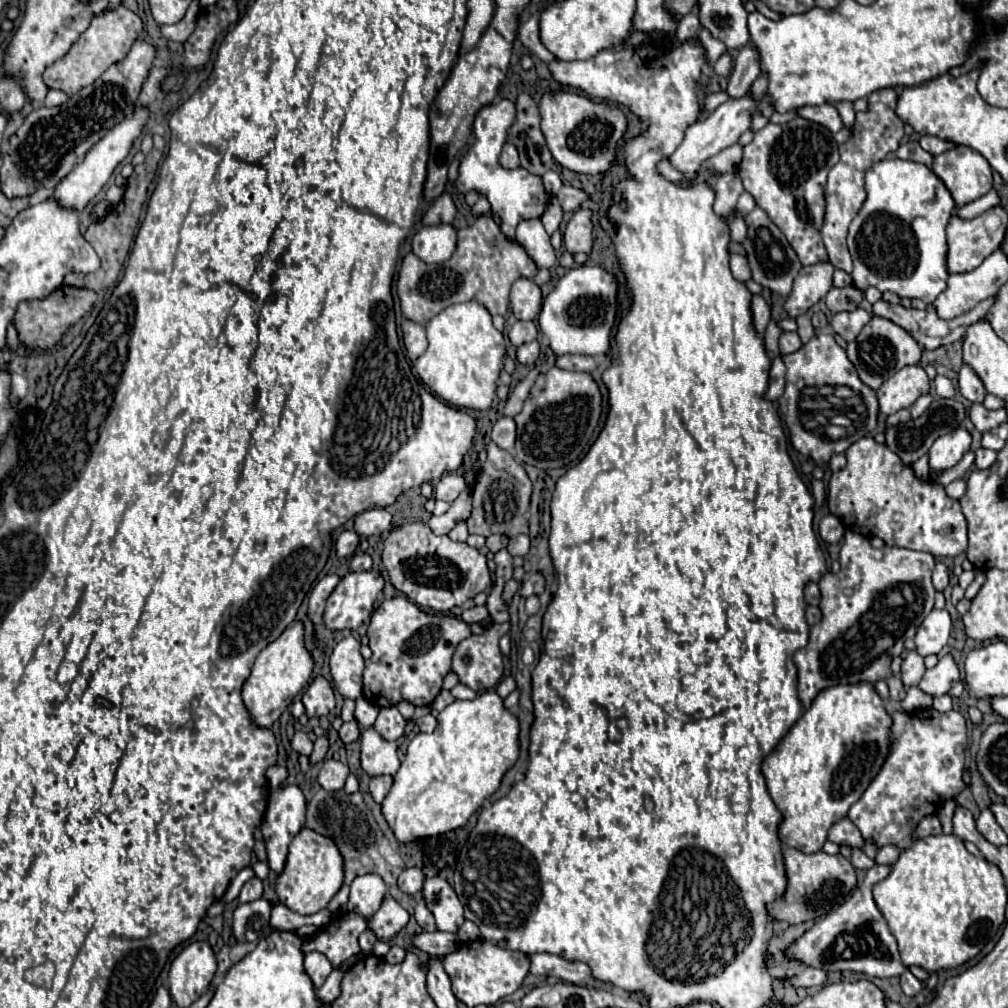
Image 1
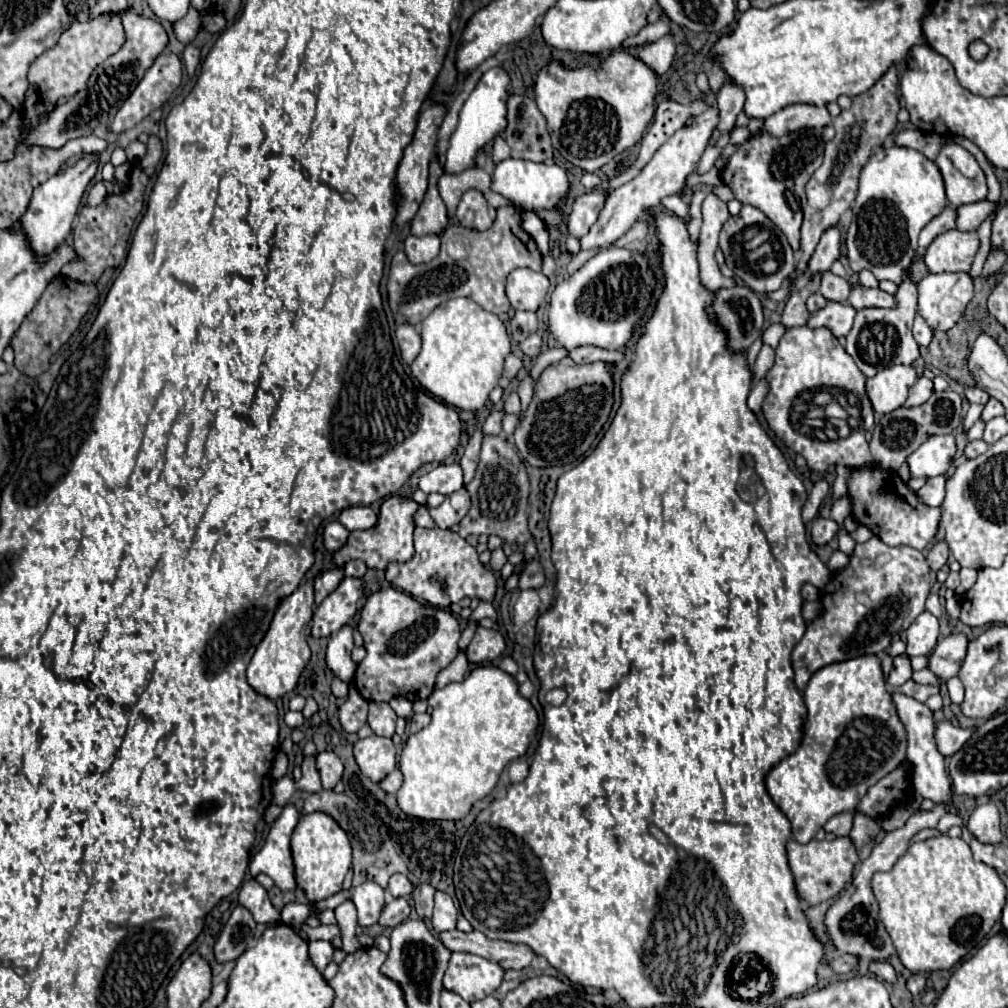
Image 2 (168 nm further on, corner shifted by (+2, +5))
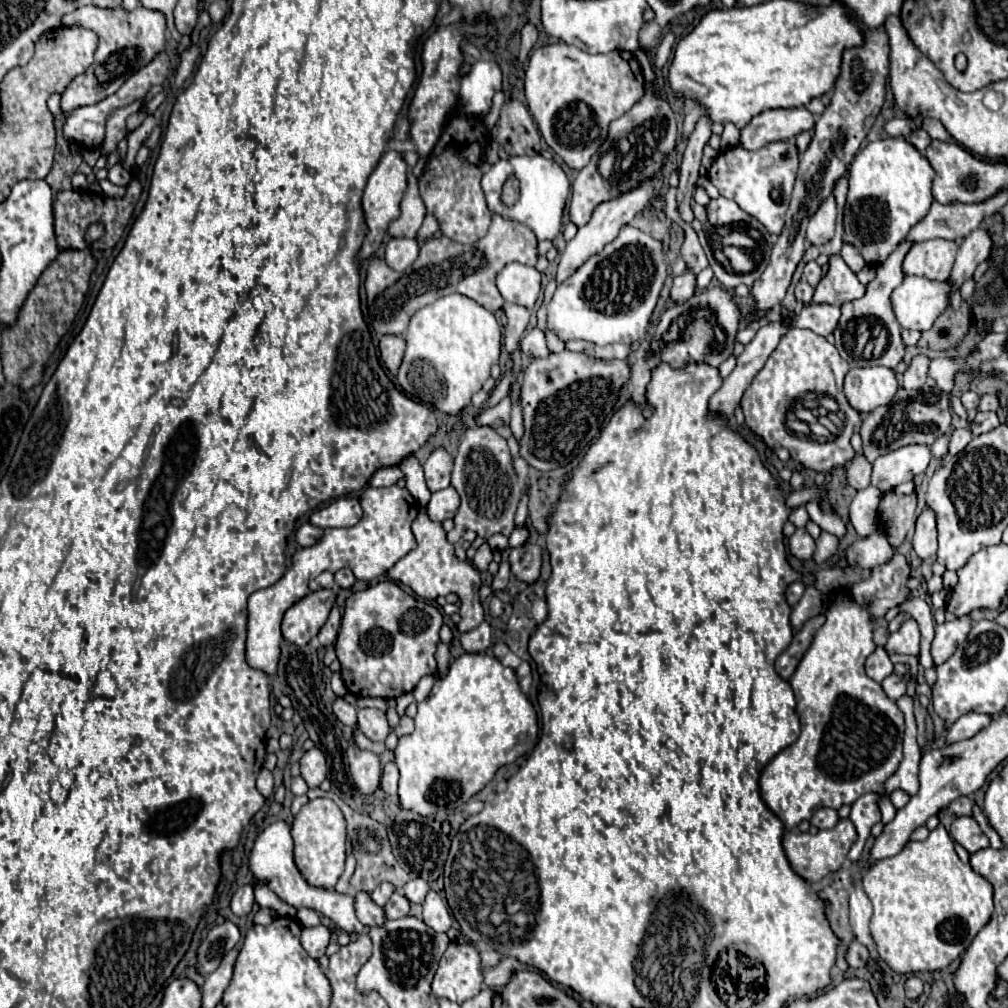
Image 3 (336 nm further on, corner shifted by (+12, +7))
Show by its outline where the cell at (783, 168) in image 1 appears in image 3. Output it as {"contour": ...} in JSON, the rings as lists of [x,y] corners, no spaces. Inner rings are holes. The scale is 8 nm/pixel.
{"contour":[[[772,142],[756,152],[748,152],[742,146],[720,152],[712,168],[708,170],[708,178],[718,188],[720,196],[734,200],[744,212],[754,216],[770,234],[778,234],[784,228],[784,214],[790,204],[796,170],[798,150],[794,142]]]}

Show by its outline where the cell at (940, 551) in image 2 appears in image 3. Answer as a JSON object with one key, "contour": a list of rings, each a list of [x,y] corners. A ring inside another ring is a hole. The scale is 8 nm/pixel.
{"contour":[[[924,506],[916,520],[916,532],[912,538],[912,546],[920,558],[932,558],[938,542],[936,542],[936,514],[932,508]]]}

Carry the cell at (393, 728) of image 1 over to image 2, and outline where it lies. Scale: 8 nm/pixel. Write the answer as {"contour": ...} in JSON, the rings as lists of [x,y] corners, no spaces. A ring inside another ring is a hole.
{"contour":[[[372,702],[370,704],[370,714],[368,714],[368,724],[378,736],[390,738],[395,734],[397,715],[386,702]]]}

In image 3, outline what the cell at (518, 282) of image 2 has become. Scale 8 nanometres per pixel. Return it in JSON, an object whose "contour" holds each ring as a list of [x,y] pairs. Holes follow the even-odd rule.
{"contour":[[[508,264],[496,278],[498,290],[506,302],[520,304],[528,310],[534,308],[540,294],[540,272],[524,264]]]}

